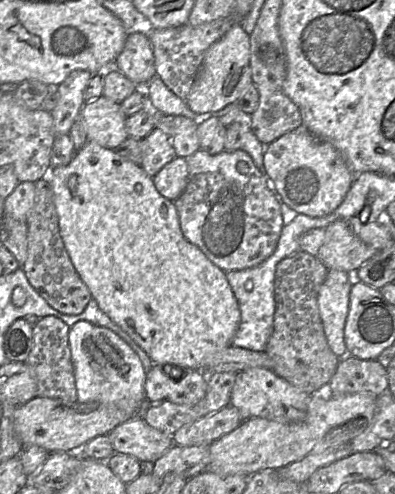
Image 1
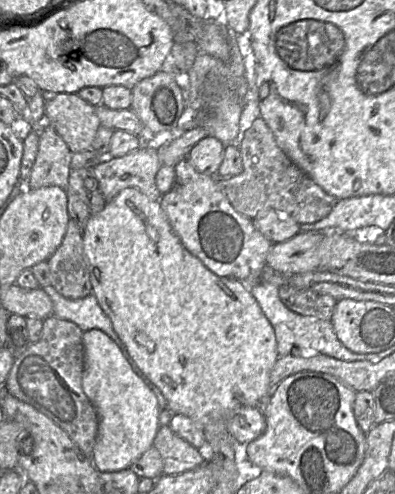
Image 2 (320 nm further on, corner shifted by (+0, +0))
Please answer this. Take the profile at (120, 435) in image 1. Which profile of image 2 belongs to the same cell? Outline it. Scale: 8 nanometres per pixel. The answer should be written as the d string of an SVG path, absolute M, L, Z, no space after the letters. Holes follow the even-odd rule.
M169 425L159 427L152 446L162 457L164 475L177 475L193 470L203 465L209 458L208 455L177 436Z

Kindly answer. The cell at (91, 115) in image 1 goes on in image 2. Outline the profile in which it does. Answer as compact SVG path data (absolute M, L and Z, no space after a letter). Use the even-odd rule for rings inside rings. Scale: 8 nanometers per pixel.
M59 93L45 102L44 122L53 126L72 153L92 150L93 140L101 123L96 107L90 105L78 93Z

